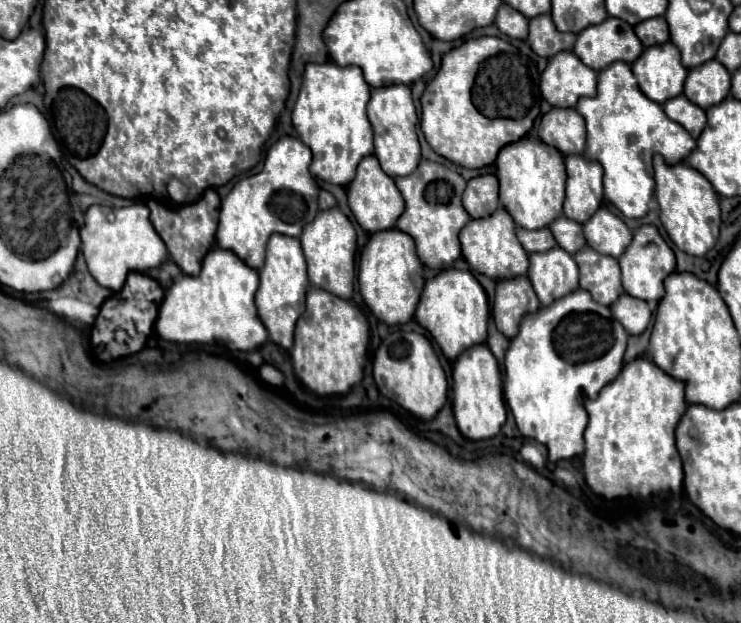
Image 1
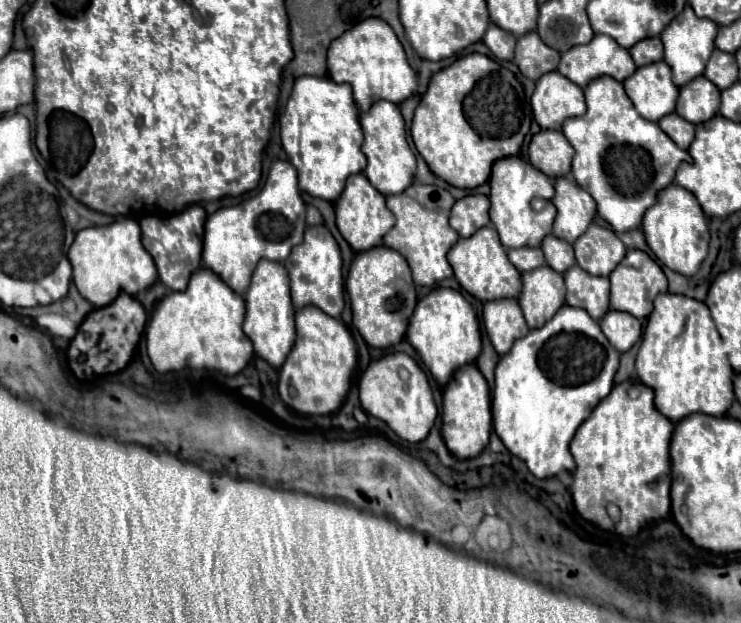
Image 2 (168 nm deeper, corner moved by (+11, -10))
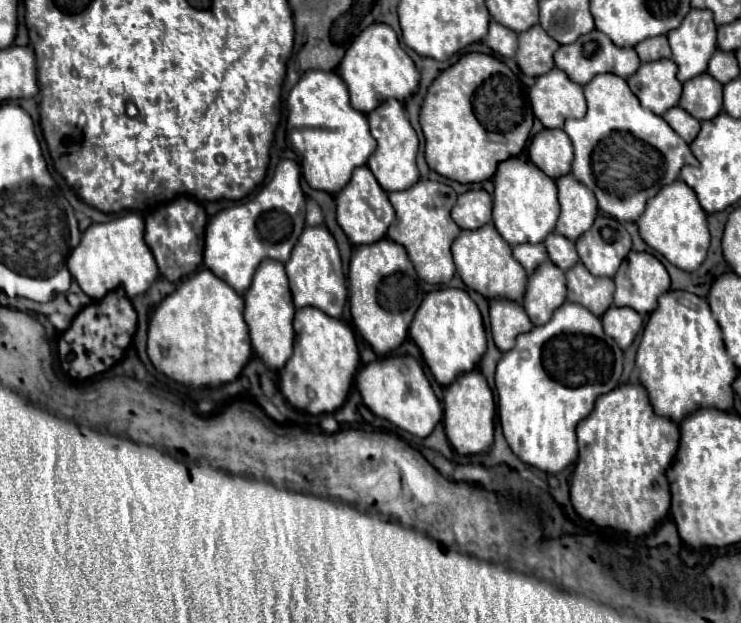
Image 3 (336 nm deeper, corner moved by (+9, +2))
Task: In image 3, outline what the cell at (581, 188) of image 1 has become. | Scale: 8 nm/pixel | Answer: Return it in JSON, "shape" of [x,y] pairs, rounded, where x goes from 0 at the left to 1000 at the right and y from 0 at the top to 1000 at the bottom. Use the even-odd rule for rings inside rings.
{"shape":[[[772,279],[753,286],[750,295],[753,295],[753,321],[758,331],[750,372],[769,385],[777,385],[799,363],[807,343],[804,315],[785,292],[775,289]]]}

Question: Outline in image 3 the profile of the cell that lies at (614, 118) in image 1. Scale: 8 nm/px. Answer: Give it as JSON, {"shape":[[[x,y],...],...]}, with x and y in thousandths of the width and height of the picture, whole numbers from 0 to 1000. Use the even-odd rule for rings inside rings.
{"shape":[[[807,119],[802,122],[802,128],[788,135],[788,154],[794,164],[788,189],[769,189],[761,199],[761,212],[775,231],[772,279],[777,283],[777,289],[802,305],[810,337],[815,337],[837,356],[858,356],[869,340],[872,321],[883,315],[893,299],[907,295],[915,286],[918,270],[923,263],[939,260],[937,247],[931,244],[931,234],[899,199],[893,186],[877,180],[874,173],[866,173],[864,161],[856,154],[856,148],[850,148],[842,125],[829,119]]]}

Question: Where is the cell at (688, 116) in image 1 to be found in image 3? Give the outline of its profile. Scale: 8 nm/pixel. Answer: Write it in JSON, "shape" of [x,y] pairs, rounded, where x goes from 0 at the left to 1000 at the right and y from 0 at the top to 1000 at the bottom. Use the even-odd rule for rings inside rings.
{"shape":[[[910,170],[904,173],[896,186],[893,186],[904,202],[907,209],[912,209],[928,231],[939,222],[942,209],[945,209],[945,193],[939,193],[937,186],[931,186],[926,177],[920,177],[918,170]]]}

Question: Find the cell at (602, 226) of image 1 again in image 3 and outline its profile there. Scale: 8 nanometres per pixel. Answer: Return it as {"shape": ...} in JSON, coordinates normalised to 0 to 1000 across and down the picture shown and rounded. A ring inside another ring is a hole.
{"shape":[[[807,347],[796,372],[788,372],[777,385],[783,417],[802,443],[826,446],[850,398],[850,376],[834,353],[823,347]]]}

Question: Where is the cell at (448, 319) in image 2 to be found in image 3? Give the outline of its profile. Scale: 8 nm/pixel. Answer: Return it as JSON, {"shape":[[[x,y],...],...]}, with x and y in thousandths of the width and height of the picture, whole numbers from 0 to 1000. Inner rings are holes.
{"shape":[[[621,462],[578,469],[553,520],[553,543],[564,552],[572,581],[596,620],[605,620],[618,600],[640,594],[656,565],[656,533],[648,498],[632,469]]]}

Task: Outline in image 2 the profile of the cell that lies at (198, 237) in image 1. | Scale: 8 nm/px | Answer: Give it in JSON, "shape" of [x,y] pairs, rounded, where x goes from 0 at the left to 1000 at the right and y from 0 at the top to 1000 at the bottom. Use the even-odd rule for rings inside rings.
{"shape":[[[259,327],[251,337],[232,343],[227,350],[213,347],[197,347],[189,353],[192,366],[192,395],[200,401],[200,408],[208,414],[216,449],[229,465],[248,465],[259,437],[270,430],[270,408],[273,408],[273,379],[275,379],[275,356],[278,340],[270,327]]]}

